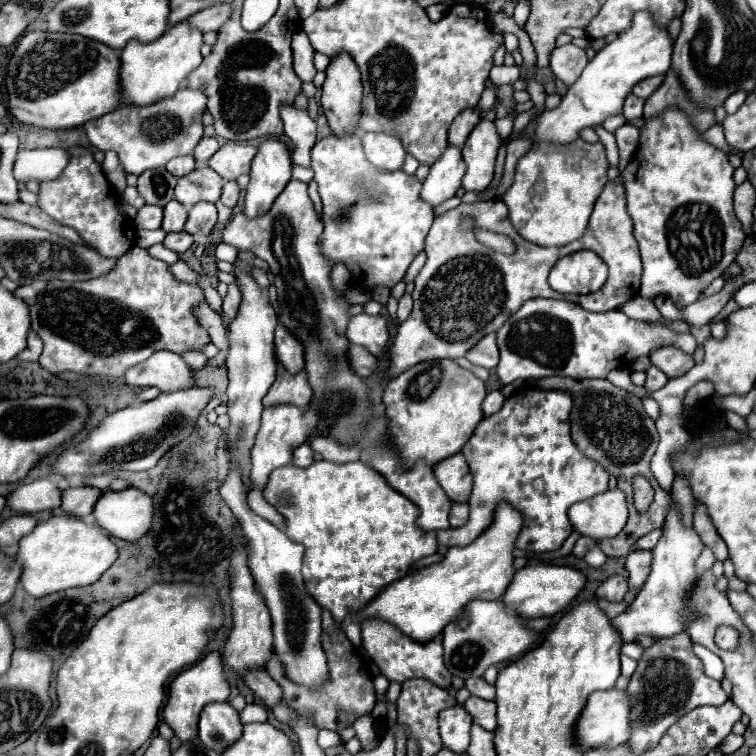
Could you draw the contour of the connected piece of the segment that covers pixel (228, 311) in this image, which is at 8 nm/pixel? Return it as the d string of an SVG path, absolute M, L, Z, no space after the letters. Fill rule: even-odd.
M230 284L228 286L228 294L226 294L226 298L224 298L224 314L232 320L234 316L236 316L236 312L238 312L238 304L240 304L240 290L238 290L238 286L236 284Z

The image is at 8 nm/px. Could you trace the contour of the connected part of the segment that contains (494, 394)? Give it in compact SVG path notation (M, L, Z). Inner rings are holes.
M492 390L486 398L484 398L484 402L482 402L482 412L484 412L484 418L486 416L490 416L490 414L494 414L496 410L500 410L502 408L502 404L504 404L504 394L500 392L500 390Z

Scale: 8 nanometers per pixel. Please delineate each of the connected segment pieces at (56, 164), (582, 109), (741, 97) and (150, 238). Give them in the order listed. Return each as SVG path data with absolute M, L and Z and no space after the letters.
M64 148L20 150L14 162L14 178L22 184L26 184L28 180L34 180L38 184L56 180L68 162L70 154Z
M642 10L634 14L634 20L626 32L620 32L618 38L606 44L584 68L580 78L568 88L566 96L556 110L546 110L538 118L538 128L534 132L534 142L554 140L568 144L578 138L578 132L588 126L600 126L610 114L622 112L622 104L630 94L632 86L644 78L666 74L672 64L674 40L668 34L668 28L658 28L652 24L650 12Z
M742 90L734 92L732 96L728 96L728 98L726 98L726 102L724 102L726 112L728 112L728 114L734 114L734 112L742 106L742 102L746 100L746 96L748 96L748 94L746 94L746 92L742 92Z
M158 228L158 230L138 230L136 232L136 244L140 248L150 248L152 244L162 242L164 236L166 236L166 232L162 228Z

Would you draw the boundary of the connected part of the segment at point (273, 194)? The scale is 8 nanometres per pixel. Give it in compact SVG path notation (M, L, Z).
M276 138L264 140L252 160L250 184L244 198L244 214L258 218L262 216L262 212L270 210L270 204L274 204L290 178L292 166L288 148Z

